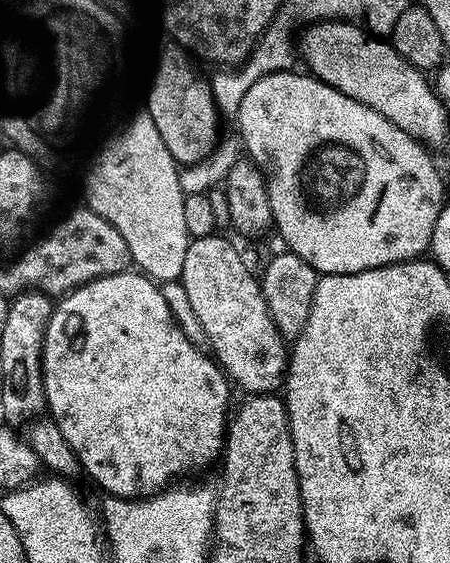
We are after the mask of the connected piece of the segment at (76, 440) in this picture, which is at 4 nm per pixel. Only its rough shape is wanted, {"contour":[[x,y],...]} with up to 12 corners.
{"contour":[[140,272],[54,305],[47,410],[106,495],[222,457],[231,382]]}

